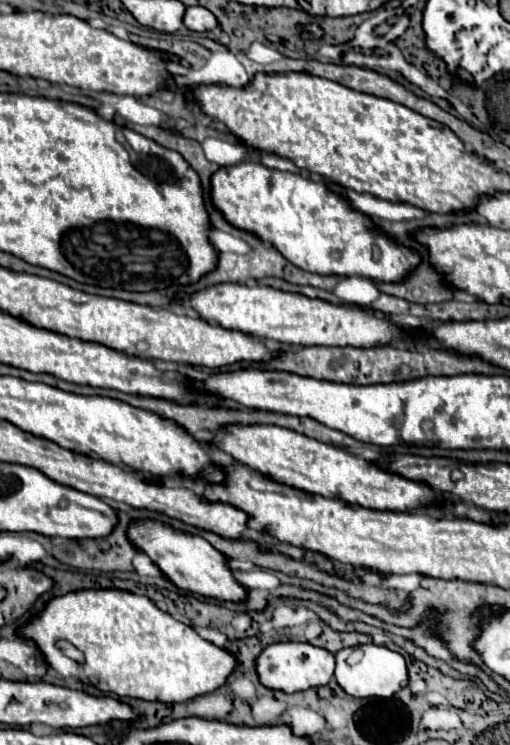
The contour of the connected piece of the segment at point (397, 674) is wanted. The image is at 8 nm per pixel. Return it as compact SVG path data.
M359 645L359 647L347 647L335 653L335 681L339 687L351 695L351 697L391 697L399 691L401 681L407 679L407 665L405 659L379 645Z

